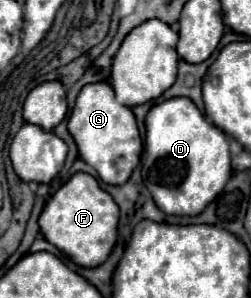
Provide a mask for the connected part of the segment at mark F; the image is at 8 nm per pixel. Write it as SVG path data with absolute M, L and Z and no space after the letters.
M76 173L46 203L38 223L40 223L40 231L46 237L46 241L58 247L76 265L98 267L108 259L118 239L118 233L116 233L118 205L104 189L100 189L98 181L92 175Z

